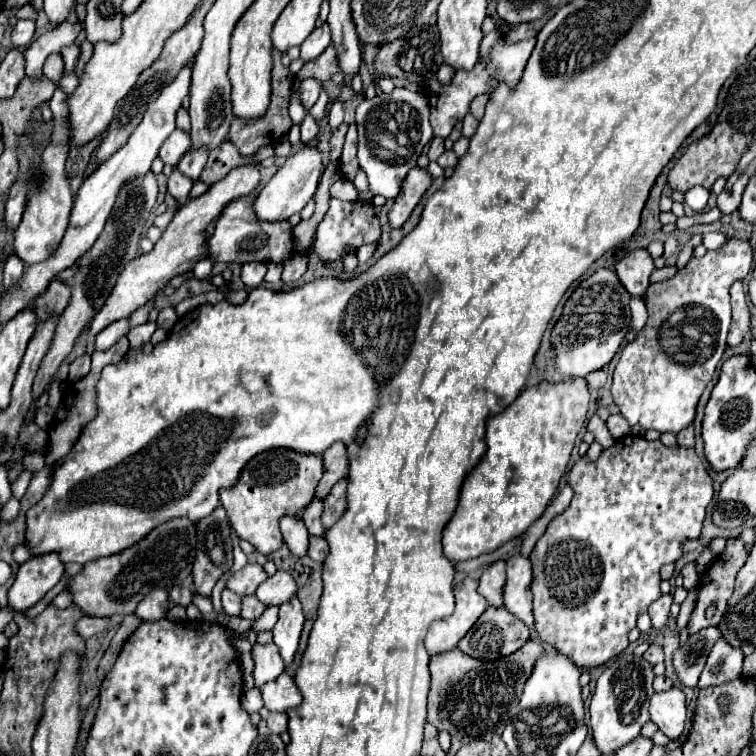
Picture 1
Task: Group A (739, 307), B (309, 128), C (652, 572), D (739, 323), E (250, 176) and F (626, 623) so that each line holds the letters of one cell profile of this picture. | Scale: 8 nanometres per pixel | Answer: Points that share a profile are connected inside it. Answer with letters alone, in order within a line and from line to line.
A D
B
C F
E

